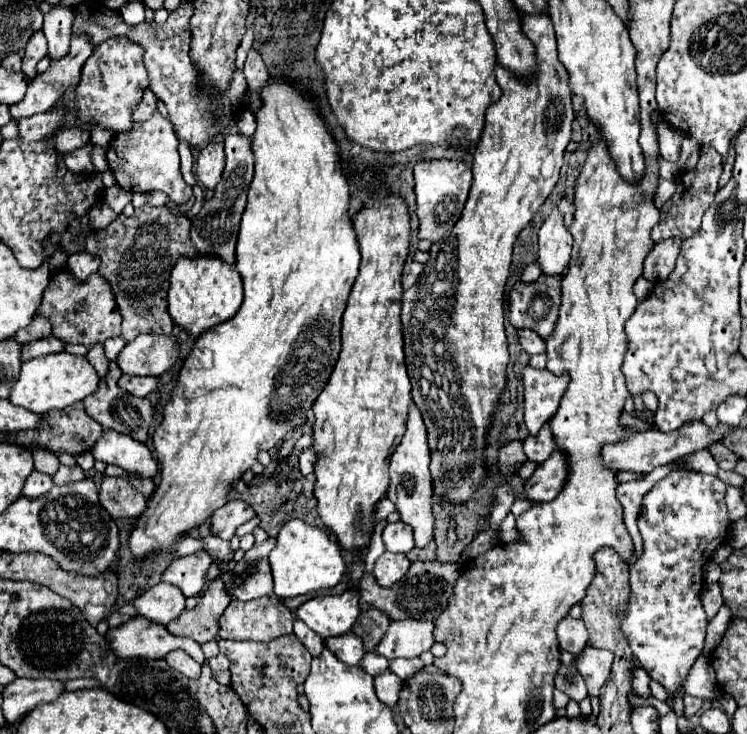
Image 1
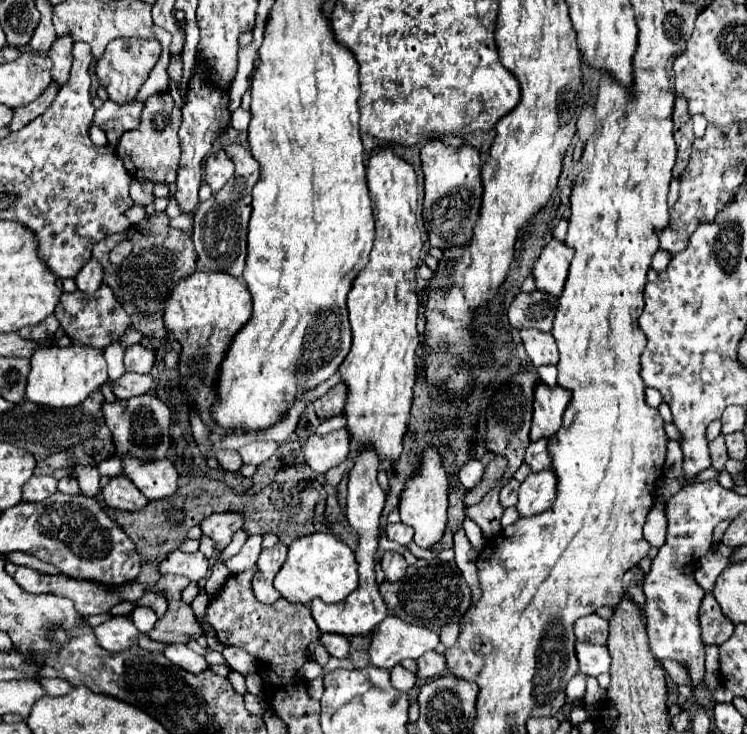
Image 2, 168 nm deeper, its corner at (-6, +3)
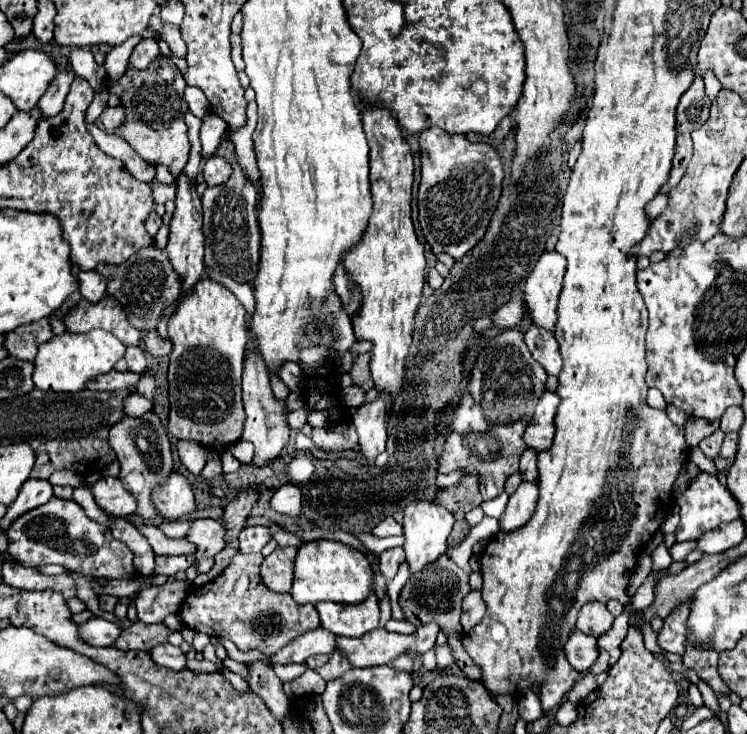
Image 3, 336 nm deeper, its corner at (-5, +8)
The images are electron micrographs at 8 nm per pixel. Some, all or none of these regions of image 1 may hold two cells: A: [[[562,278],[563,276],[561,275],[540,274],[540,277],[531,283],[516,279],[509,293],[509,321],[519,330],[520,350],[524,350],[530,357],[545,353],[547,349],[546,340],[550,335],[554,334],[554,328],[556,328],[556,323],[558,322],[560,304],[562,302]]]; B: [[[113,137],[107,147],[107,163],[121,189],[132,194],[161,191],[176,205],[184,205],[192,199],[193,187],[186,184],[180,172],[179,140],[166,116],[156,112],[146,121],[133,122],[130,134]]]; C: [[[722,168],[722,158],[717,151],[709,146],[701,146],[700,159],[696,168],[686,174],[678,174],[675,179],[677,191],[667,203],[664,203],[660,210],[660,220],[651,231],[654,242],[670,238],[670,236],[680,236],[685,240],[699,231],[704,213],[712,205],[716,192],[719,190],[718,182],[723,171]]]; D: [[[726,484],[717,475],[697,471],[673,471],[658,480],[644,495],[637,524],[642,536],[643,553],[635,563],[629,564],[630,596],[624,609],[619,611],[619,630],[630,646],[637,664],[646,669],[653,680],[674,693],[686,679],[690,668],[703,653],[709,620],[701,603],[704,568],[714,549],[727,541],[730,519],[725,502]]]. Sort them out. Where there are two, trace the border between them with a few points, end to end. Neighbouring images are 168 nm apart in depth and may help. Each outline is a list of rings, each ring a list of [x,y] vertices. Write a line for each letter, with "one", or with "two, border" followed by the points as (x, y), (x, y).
A: two, border (518, 329), (526, 327), (534, 330), (545, 340)
B: one
C: one
D: one

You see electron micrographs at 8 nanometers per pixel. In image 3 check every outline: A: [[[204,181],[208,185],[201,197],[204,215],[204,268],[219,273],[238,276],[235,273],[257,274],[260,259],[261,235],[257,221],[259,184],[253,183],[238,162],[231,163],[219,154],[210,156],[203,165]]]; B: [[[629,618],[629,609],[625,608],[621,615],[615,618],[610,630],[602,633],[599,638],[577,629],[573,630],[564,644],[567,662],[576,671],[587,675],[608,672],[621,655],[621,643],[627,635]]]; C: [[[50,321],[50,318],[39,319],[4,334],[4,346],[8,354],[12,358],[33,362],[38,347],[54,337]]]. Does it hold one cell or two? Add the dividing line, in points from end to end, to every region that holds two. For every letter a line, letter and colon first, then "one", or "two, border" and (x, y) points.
A: two, border (232, 166), (231, 172), (224, 182), (208, 187)
B: two, border (598, 638), (598, 656), (588, 669), (582, 672)
C: one

